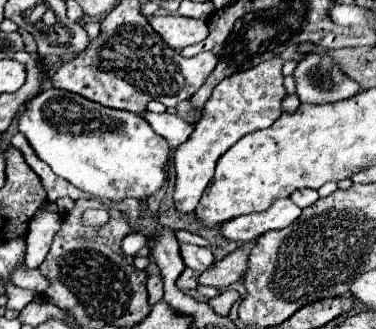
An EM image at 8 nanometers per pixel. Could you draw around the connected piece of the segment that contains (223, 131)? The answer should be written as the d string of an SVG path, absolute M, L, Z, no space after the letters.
M275 56L251 70L237 72L215 86L211 98L205 102L203 116L195 124L191 138L181 144L173 154L173 164L177 172L173 204L181 214L191 214L197 208L203 190L213 178L215 162L221 154L225 154L245 134L269 128L281 116L281 100L285 96L281 66L283 60Z

